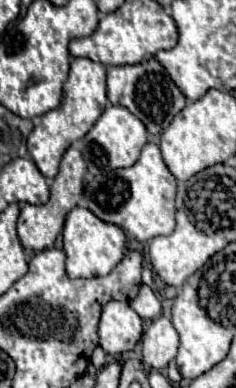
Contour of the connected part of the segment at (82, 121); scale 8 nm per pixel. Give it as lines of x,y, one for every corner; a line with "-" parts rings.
77,57
71,63
69,79
63,89
63,101
57,109
45,113
41,117
41,123
29,133
27,137
27,151
31,153
35,165
39,171
53,179
59,171
59,163
71,141
85,137
85,133
93,127
97,117
103,113
103,109
109,105
106,92
106,69
101,63

